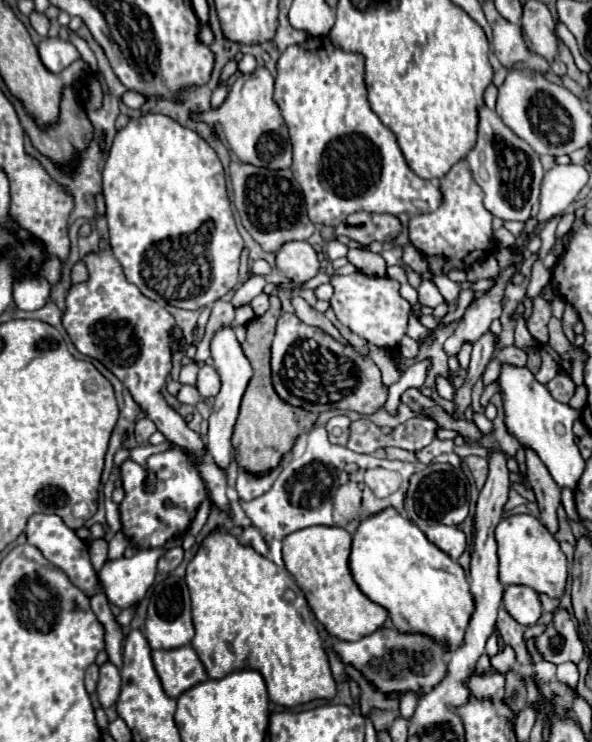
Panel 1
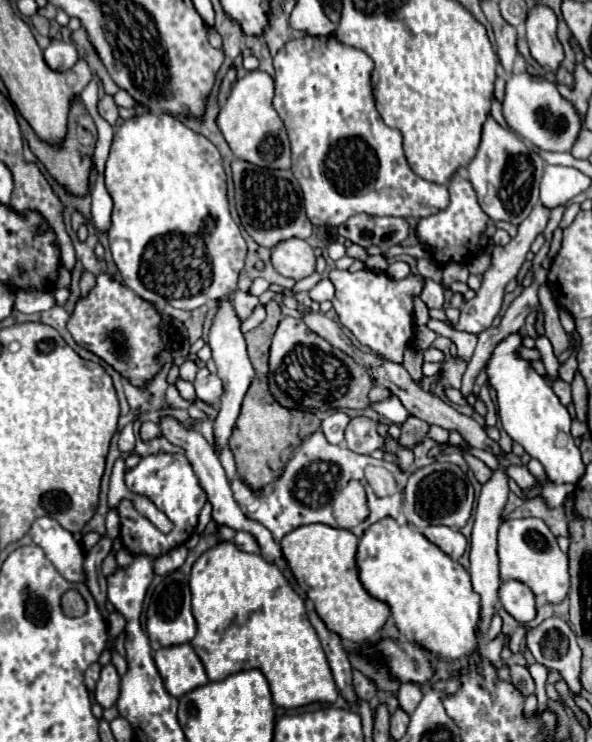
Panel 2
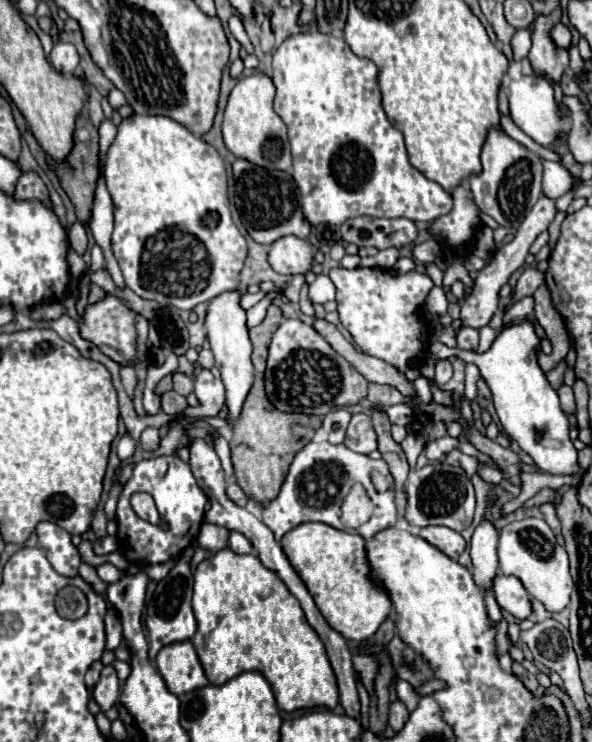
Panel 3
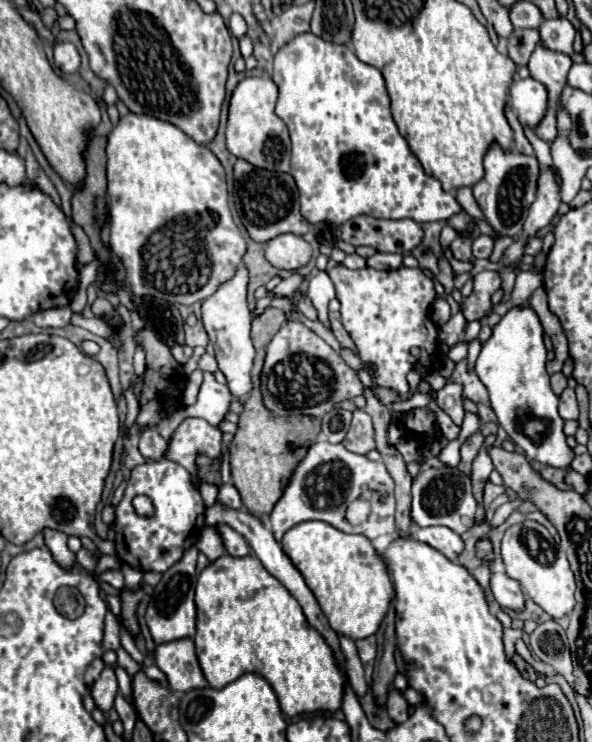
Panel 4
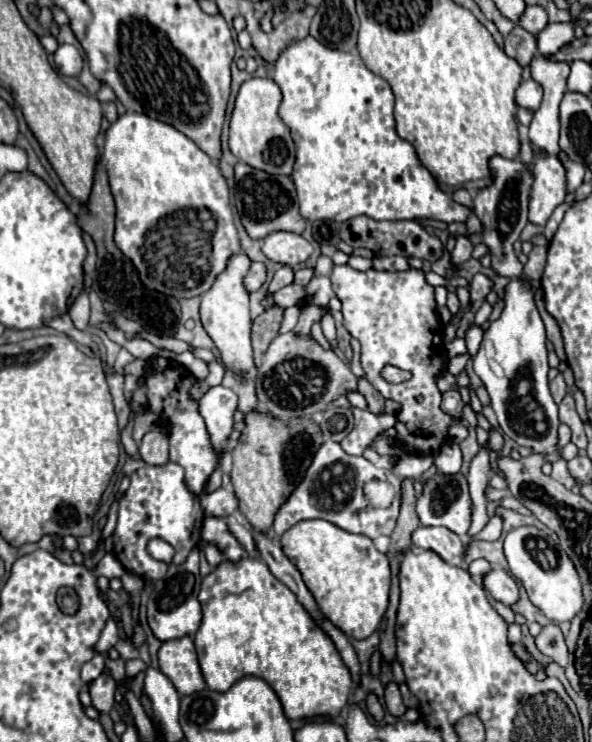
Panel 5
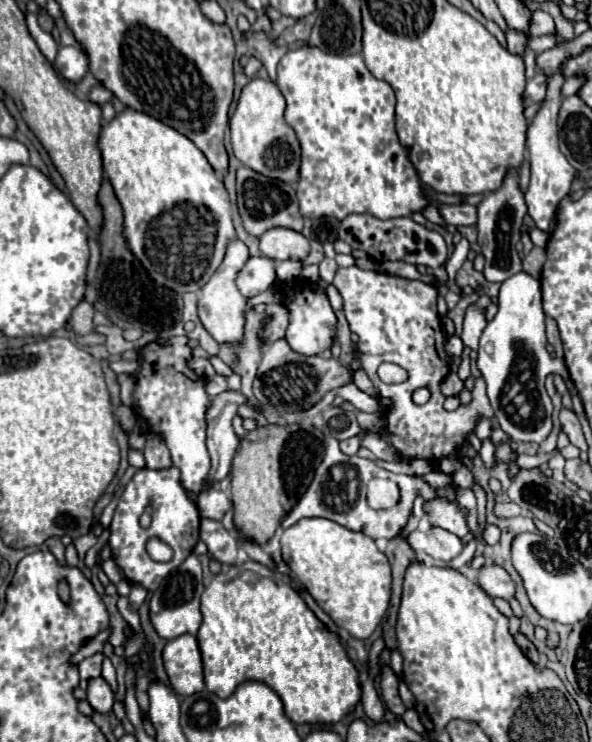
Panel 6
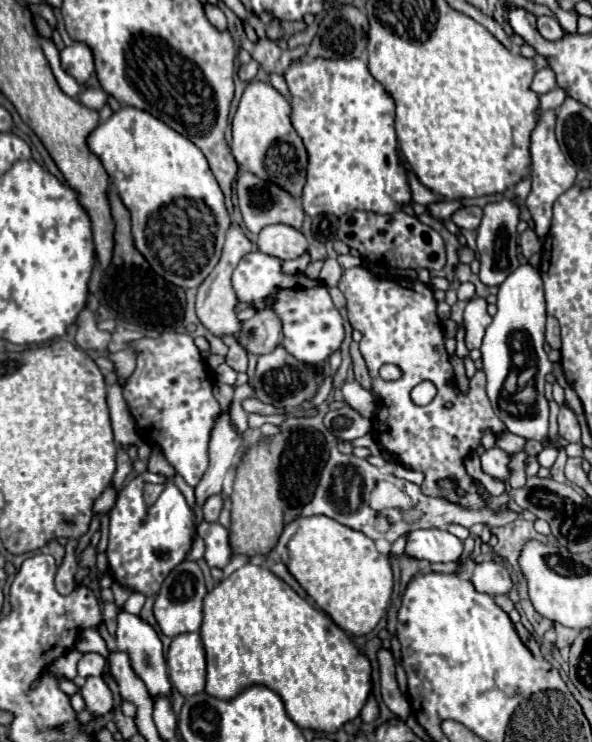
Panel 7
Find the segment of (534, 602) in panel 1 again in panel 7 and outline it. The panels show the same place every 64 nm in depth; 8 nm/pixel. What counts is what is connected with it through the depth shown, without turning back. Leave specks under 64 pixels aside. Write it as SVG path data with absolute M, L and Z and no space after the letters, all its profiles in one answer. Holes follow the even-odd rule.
M486 560L474 566L470 582L478 592L486 594L508 594L512 588L512 580L508 570L494 560Z

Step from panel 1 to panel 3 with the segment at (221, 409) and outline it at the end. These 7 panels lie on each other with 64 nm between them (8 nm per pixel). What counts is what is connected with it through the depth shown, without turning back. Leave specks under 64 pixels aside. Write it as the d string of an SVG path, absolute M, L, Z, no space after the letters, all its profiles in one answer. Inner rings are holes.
M228 290L222 292L220 296L212 298L208 302L206 310L206 330L208 330L208 342L212 346L214 358L216 358L216 368L222 374L222 382L226 386L226 404L228 404L228 420L236 420L240 416L242 404L248 396L248 390L252 388L252 342L248 336L248 326L246 326L246 310L240 304L242 290Z

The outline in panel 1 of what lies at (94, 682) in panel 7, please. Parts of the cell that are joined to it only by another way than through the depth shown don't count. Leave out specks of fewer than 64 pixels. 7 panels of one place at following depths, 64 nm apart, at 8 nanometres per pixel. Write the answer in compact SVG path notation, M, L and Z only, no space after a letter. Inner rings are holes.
M112 662L100 666L100 680L98 680L98 700L102 708L110 708L116 704L120 694L120 672Z

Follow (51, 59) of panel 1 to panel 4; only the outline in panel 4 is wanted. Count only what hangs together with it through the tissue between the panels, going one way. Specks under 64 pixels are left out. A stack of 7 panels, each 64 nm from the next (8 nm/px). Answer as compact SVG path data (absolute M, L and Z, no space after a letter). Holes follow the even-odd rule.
M56 44L54 46L54 64L64 72L64 74L74 74L80 68L80 54L74 44Z

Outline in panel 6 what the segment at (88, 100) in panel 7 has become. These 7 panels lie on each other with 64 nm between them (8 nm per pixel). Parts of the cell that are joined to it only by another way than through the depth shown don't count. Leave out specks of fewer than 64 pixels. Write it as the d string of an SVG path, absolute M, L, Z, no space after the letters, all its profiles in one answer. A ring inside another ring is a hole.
M94 86L90 90L90 94L88 94L88 100L94 102L94 104L98 104L98 106L104 106L110 98L112 98L112 92L108 92L104 86Z

